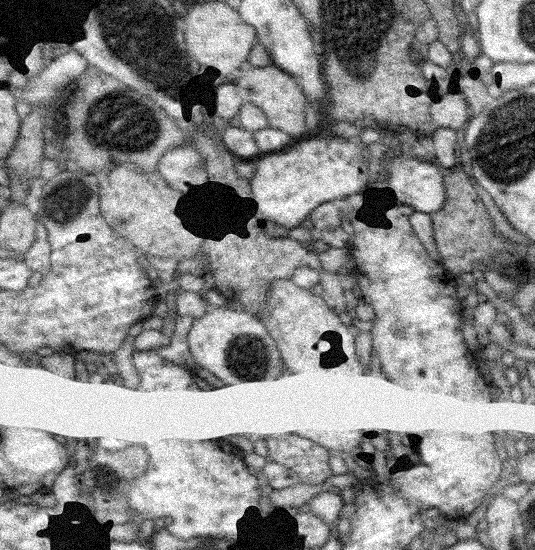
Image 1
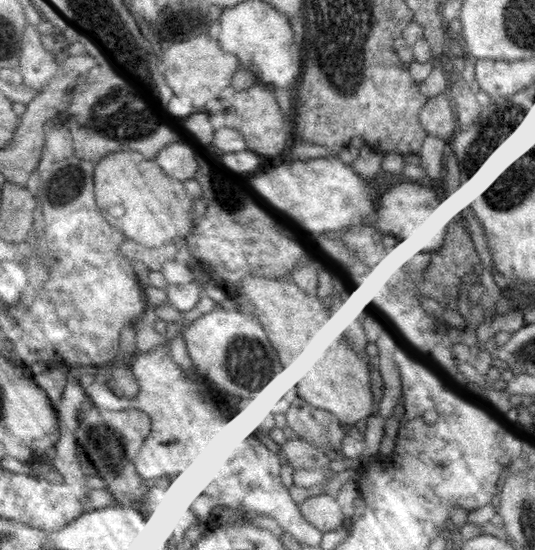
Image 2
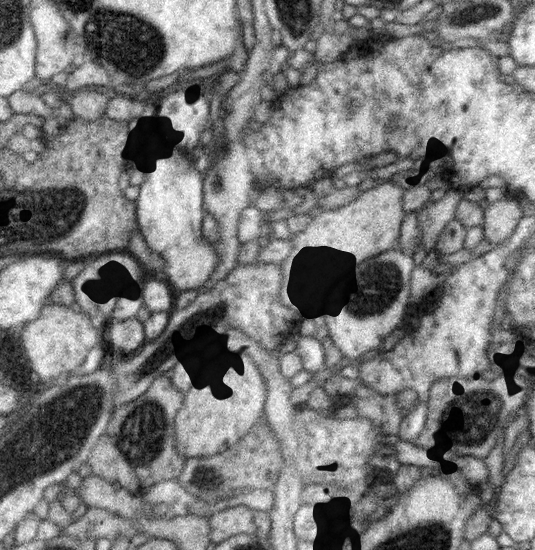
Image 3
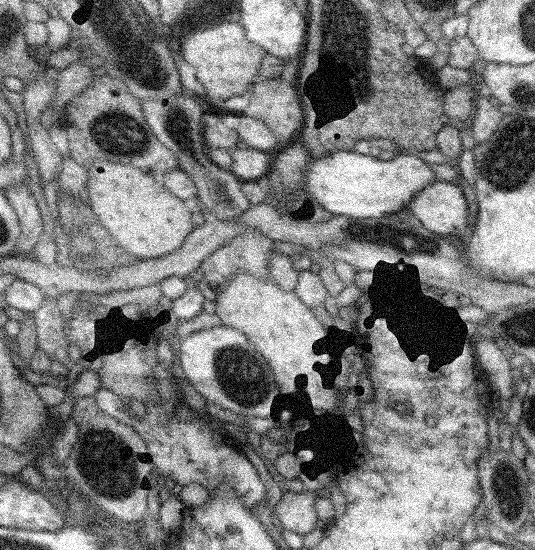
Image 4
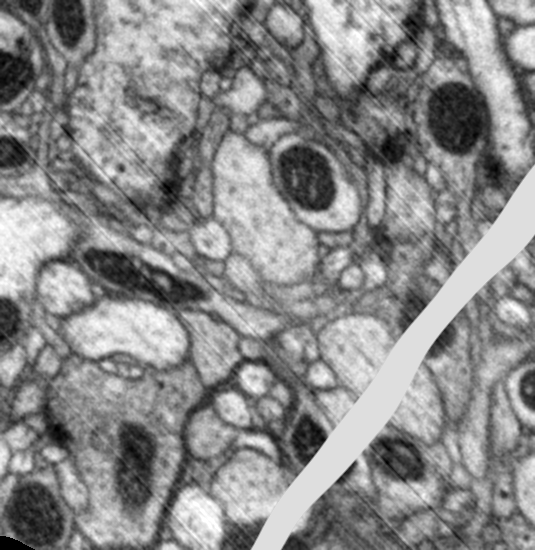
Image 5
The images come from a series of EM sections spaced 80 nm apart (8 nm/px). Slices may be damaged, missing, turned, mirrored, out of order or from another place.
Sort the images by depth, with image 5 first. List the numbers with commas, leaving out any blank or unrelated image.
5, 4, 3, 2, 1

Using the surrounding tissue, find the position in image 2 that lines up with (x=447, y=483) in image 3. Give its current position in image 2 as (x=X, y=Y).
(x=41, y=424)

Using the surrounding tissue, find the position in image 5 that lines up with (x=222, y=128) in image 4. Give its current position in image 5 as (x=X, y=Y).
(x=267, y=420)

